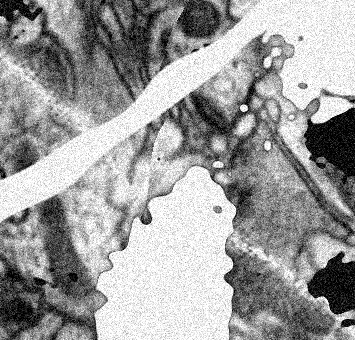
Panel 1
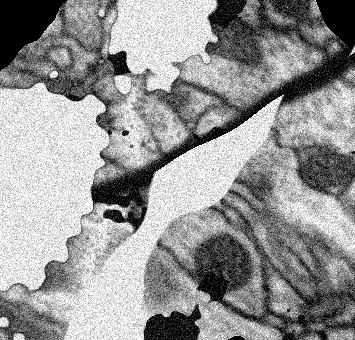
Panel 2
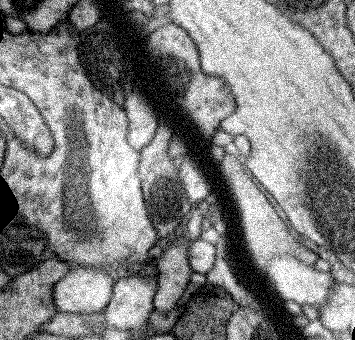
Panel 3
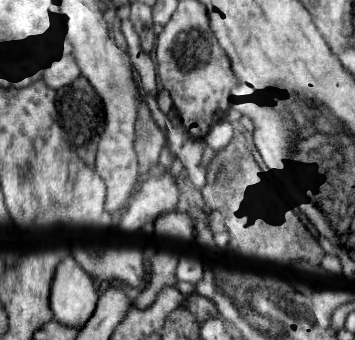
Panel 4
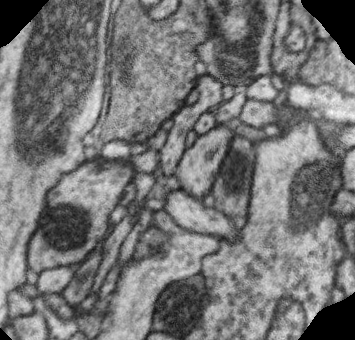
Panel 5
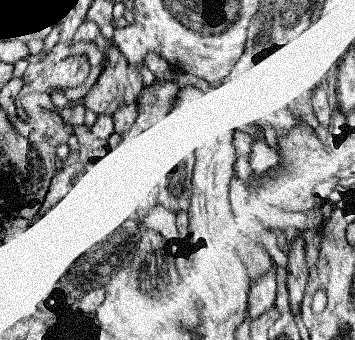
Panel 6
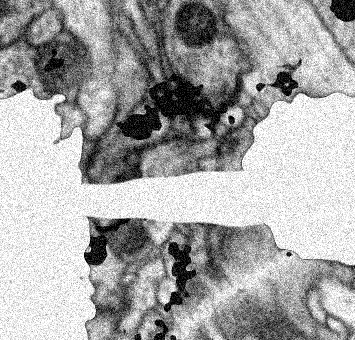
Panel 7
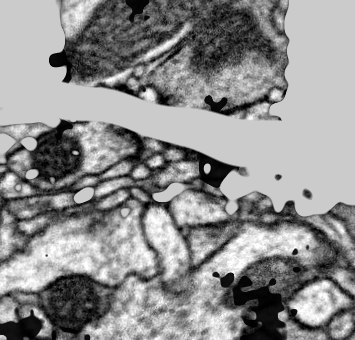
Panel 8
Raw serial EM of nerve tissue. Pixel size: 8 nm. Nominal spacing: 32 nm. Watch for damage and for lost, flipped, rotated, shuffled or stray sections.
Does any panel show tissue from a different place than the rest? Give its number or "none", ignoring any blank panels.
6

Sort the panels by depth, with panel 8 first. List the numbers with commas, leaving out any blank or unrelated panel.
8, 2, 5, 4, 7, 1, 3

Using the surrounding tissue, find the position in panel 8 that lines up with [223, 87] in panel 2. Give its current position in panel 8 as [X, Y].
[205, 272]

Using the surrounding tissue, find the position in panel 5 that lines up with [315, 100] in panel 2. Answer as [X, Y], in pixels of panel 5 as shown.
[249, 294]

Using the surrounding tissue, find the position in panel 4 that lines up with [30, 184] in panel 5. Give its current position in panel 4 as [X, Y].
[244, 53]

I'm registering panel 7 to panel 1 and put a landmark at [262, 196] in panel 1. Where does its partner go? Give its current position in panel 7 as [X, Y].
[246, 243]

